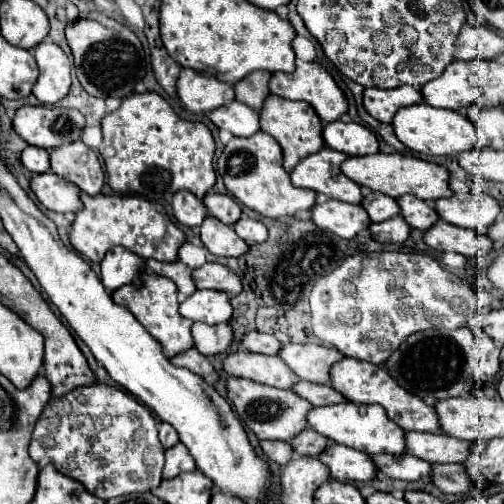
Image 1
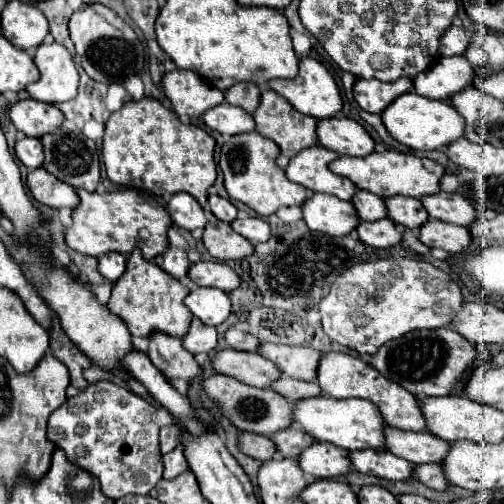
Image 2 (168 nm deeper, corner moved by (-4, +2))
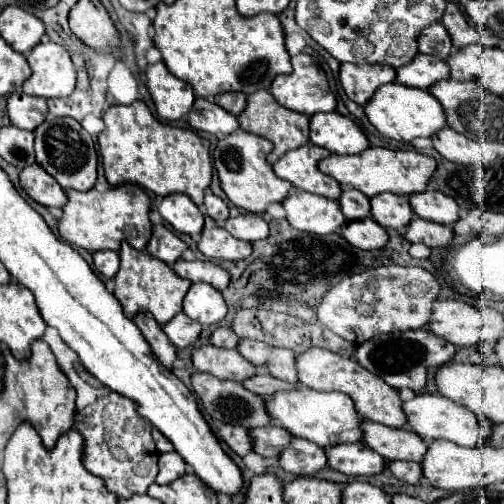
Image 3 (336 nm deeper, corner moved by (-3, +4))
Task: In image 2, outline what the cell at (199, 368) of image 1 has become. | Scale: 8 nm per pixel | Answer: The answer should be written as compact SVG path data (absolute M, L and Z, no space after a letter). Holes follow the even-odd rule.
M152 334L148 356L152 364L156 364L182 394L187 393L190 380L202 376L202 366L196 362L194 354L182 346L180 338L172 338L168 334Z

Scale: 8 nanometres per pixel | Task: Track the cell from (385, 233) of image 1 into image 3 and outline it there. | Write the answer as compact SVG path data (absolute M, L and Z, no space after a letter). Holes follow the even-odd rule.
M371 218L343 224L339 230L339 236L345 238L351 246L357 246L361 250L375 250L387 244L387 232L379 224L375 224Z

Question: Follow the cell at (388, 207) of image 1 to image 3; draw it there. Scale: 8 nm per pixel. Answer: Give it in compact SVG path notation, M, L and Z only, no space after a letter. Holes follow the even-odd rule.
M345 188L339 196L341 212L347 220L361 220L369 216L369 198L359 194L355 188Z

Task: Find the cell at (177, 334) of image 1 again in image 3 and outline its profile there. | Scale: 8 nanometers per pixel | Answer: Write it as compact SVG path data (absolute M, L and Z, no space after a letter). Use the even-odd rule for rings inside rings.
M127 242L121 244L119 258L121 258L121 266L119 266L119 272L115 274L113 294L121 302L125 316L133 318L137 312L147 310L153 314L153 318L159 324L165 324L167 320L171 320L181 310L181 302L183 302L191 282L175 276L173 268L167 266L163 260L153 258L145 250L135 250Z

